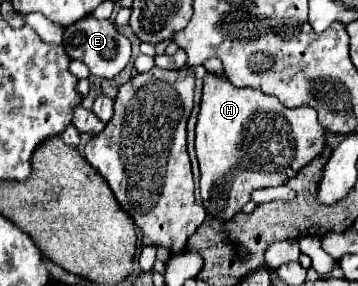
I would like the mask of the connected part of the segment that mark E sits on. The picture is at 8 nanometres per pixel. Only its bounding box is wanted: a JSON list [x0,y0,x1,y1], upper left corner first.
[62,17,130,79]

